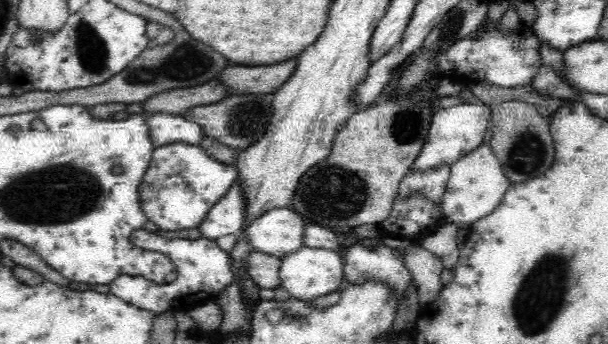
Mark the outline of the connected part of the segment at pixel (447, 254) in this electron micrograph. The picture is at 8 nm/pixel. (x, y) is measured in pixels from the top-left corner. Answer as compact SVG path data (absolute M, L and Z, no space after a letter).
M442 224L430 236L422 238L422 248L426 248L428 252L432 252L434 256L438 256L446 268L454 268L458 264L458 258L460 258L458 240L456 240L456 232L460 228L468 228L470 230L470 226Z

